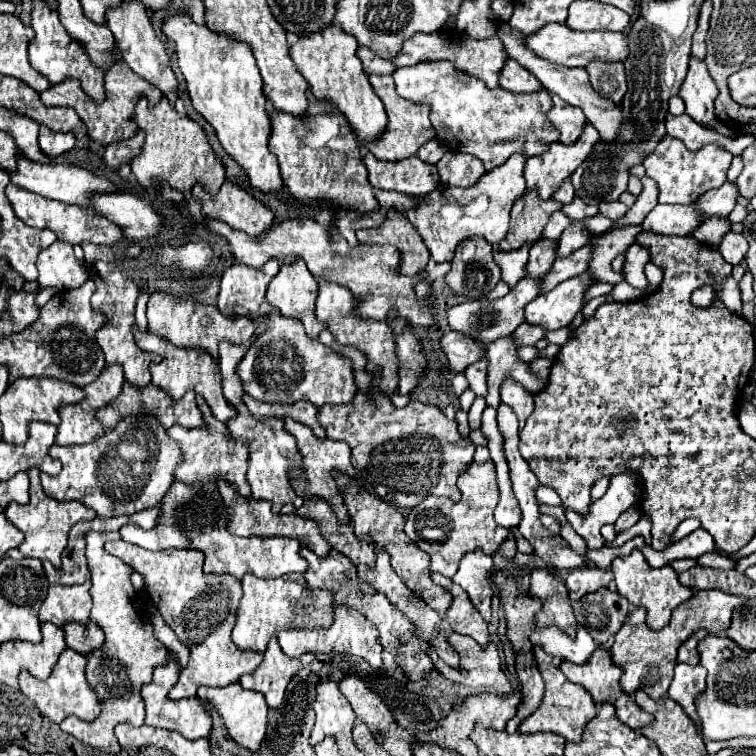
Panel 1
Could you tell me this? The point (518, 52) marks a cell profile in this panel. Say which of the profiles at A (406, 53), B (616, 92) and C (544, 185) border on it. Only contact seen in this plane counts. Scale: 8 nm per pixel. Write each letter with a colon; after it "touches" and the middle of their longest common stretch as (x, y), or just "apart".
A: touches (502, 45)
B: touches (597, 91)
C: touches (595, 129)

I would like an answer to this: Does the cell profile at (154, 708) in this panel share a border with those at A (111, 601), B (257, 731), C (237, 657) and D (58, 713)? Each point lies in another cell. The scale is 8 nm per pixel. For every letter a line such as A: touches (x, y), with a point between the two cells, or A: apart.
A: touches (148, 683)
B: touches (201, 700)
C: touches (173, 685)
D: apart

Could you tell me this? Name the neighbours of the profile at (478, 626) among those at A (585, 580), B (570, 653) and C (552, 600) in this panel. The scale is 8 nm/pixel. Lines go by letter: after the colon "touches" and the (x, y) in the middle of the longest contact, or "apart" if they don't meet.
A: apart
B: apart
C: apart

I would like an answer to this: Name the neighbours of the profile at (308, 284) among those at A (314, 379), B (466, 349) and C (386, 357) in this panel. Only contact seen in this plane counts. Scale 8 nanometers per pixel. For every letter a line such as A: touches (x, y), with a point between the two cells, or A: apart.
A: touches (299, 321)
B: apart
C: touches (314, 307)

